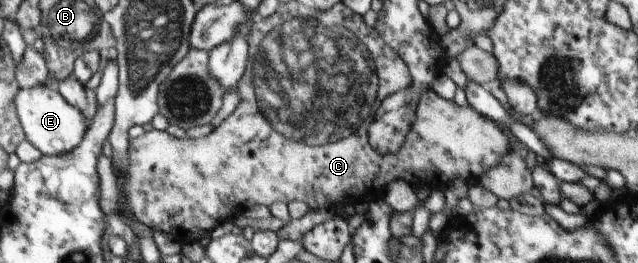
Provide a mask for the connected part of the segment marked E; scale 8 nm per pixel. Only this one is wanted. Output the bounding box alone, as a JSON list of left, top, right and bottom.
[16,85,90,156]

